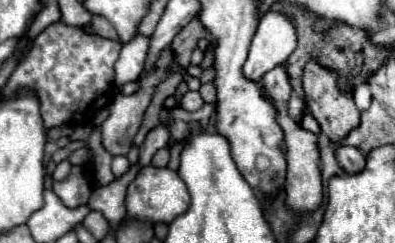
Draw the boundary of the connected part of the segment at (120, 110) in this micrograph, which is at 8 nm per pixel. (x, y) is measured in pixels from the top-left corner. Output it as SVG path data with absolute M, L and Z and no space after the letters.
M165 50L165 52L161 52L155 70L149 72L149 74L141 80L141 86L139 86L139 90L137 90L135 94L131 94L131 96L117 94L117 96L113 98L113 102L109 104L109 112L111 112L111 114L109 114L109 118L101 124L103 148L105 148L111 156L127 156L127 152L129 152L131 146L133 146L133 136L137 134L137 130L139 130L139 126L141 126L143 112L145 112L145 108L149 106L149 102L151 102L153 88L155 88L155 86L165 78L165 74L167 74L169 70L173 70L173 68L175 68L175 66L173 66L173 54L171 54L169 50Z

